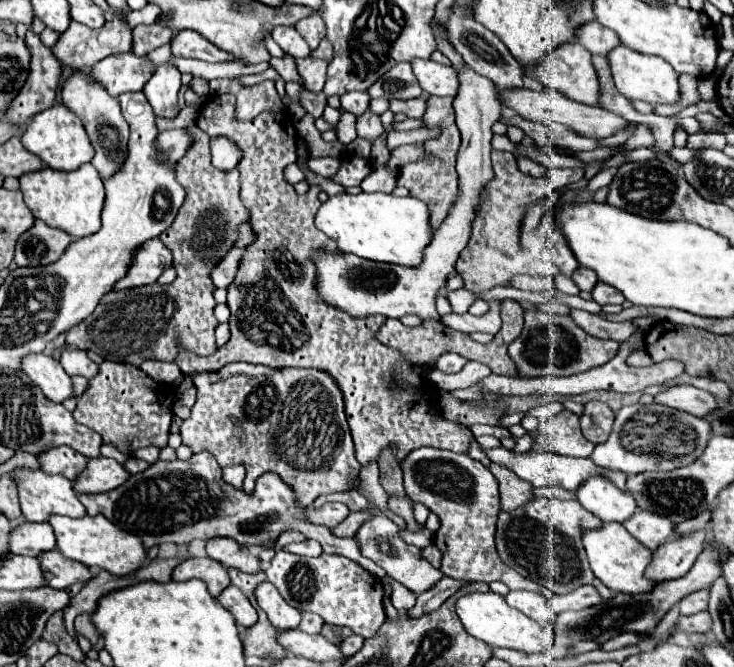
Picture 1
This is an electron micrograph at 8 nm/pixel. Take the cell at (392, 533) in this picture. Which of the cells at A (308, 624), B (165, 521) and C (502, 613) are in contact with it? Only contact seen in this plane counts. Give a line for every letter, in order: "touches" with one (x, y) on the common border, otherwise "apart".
A: apart
B: touches (370, 559)
C: apart

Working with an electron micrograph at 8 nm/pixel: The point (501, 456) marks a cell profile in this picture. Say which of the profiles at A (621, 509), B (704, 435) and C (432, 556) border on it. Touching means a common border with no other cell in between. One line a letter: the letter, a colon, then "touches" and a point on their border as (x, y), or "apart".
A: touches (605, 479)
B: touches (608, 467)
C: apart

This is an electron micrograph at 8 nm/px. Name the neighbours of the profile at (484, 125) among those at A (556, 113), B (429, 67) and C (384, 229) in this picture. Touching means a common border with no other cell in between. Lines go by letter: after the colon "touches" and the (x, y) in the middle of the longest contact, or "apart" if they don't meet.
A: touches (500, 99)
B: touches (459, 84)
C: touches (391, 263)

